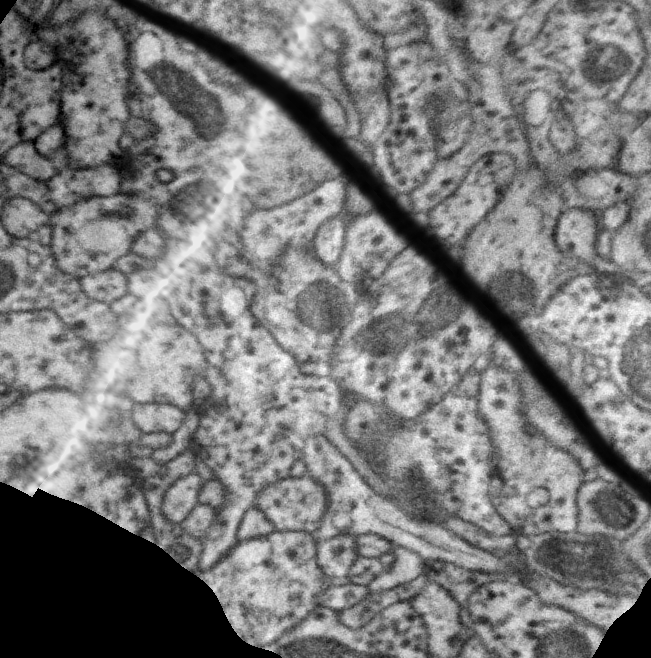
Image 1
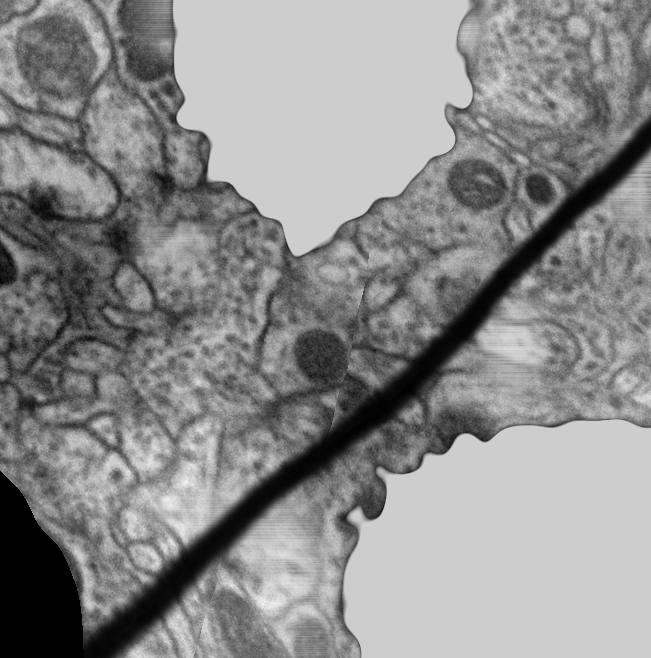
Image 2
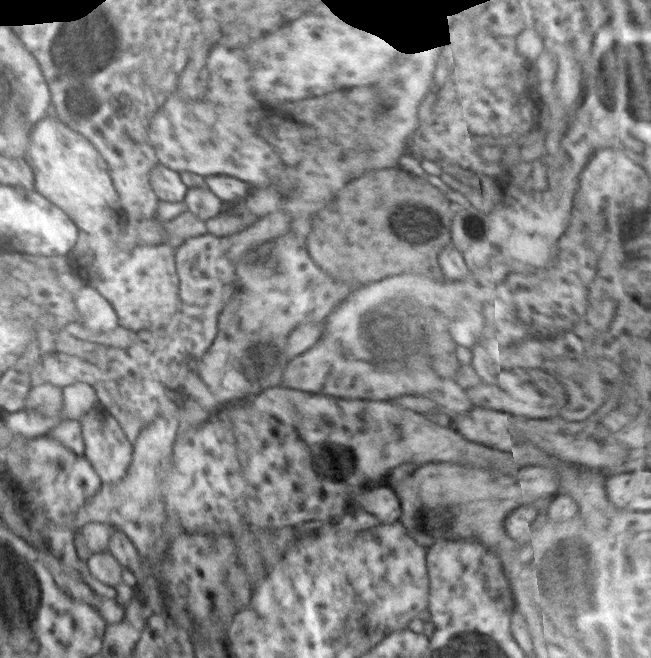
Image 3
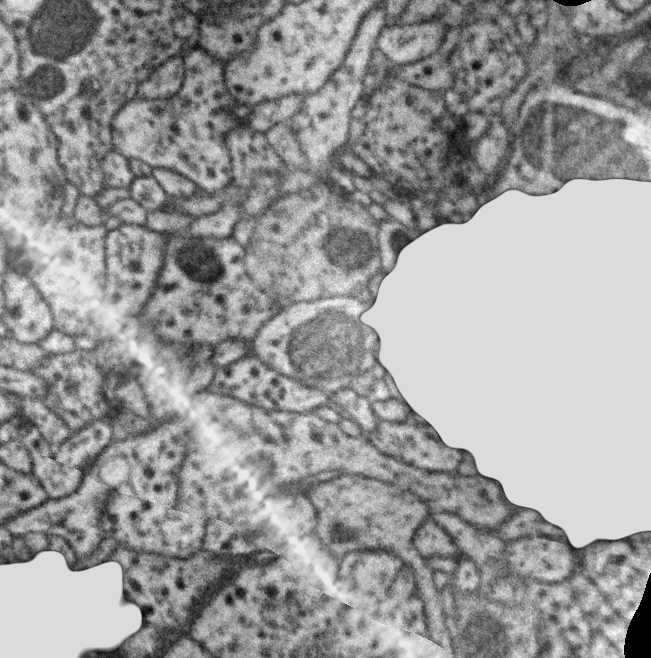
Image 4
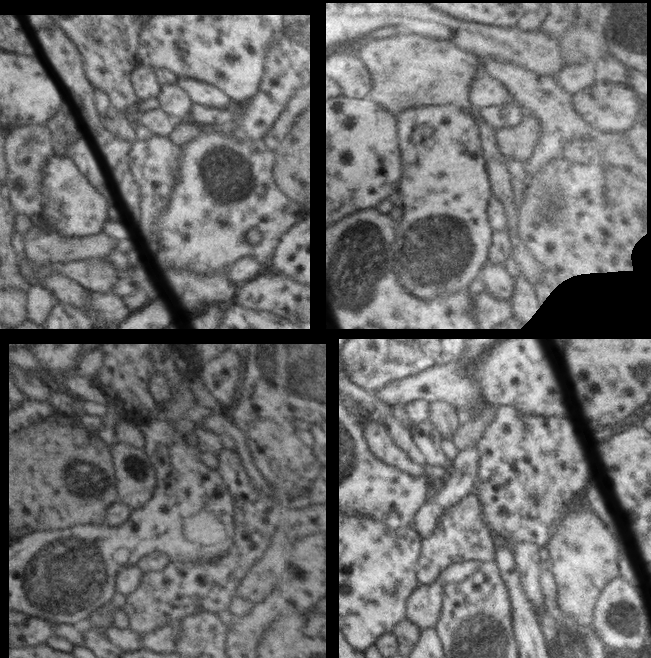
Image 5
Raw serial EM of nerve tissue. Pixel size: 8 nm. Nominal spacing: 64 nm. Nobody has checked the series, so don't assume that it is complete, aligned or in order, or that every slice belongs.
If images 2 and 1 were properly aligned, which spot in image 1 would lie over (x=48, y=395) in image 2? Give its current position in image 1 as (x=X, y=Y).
(x=193, y=554)

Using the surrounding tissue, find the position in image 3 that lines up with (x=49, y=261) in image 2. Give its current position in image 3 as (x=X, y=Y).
(x=14, y=289)

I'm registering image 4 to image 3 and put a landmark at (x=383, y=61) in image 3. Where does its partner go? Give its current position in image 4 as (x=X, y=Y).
(x=322, y=65)

